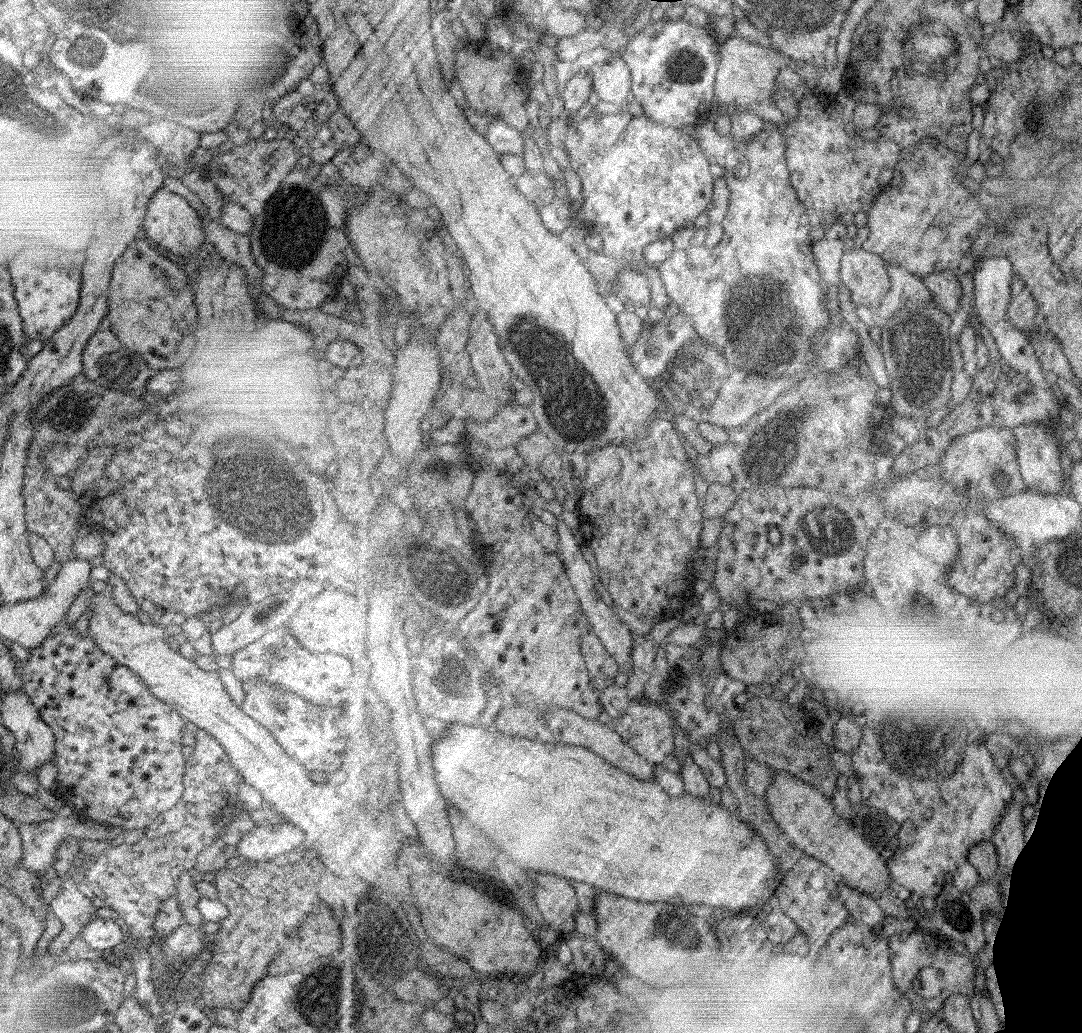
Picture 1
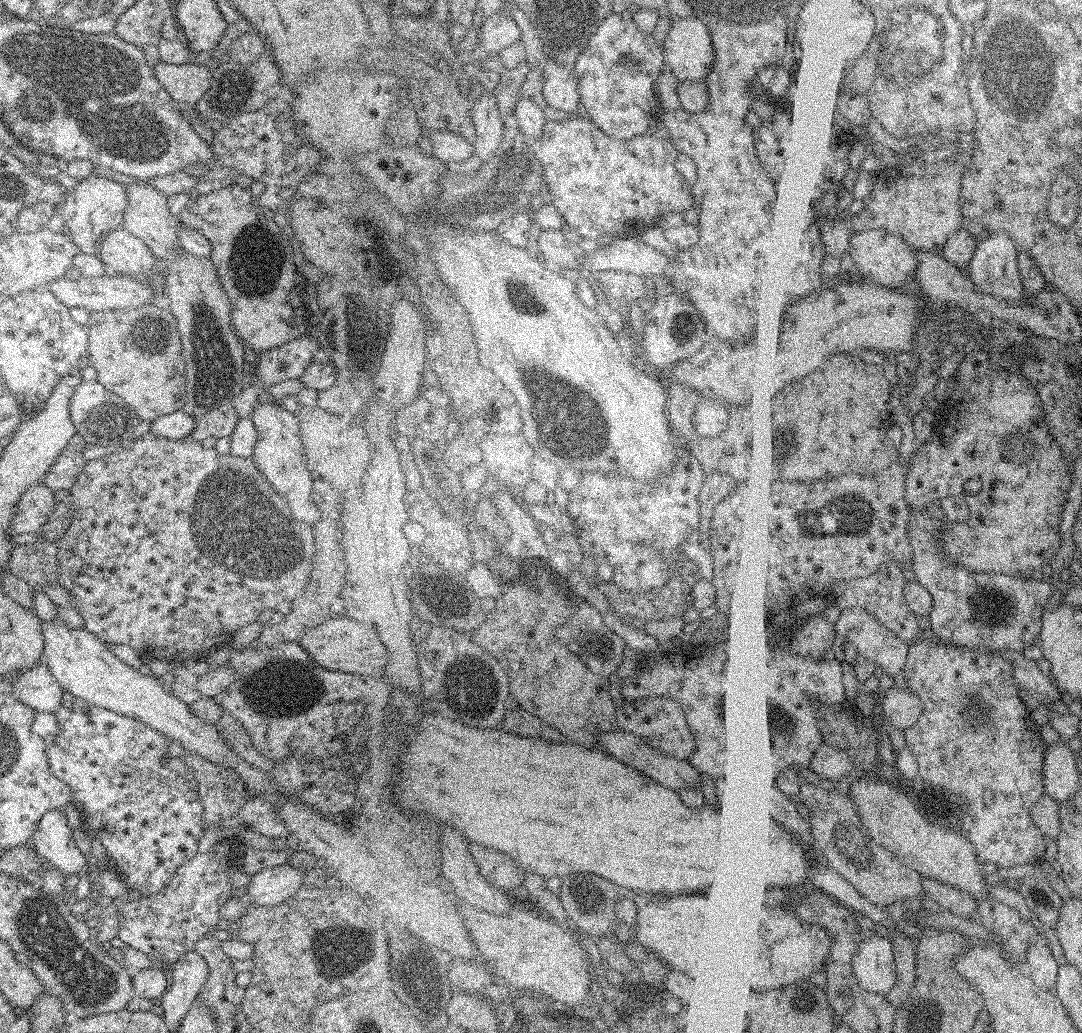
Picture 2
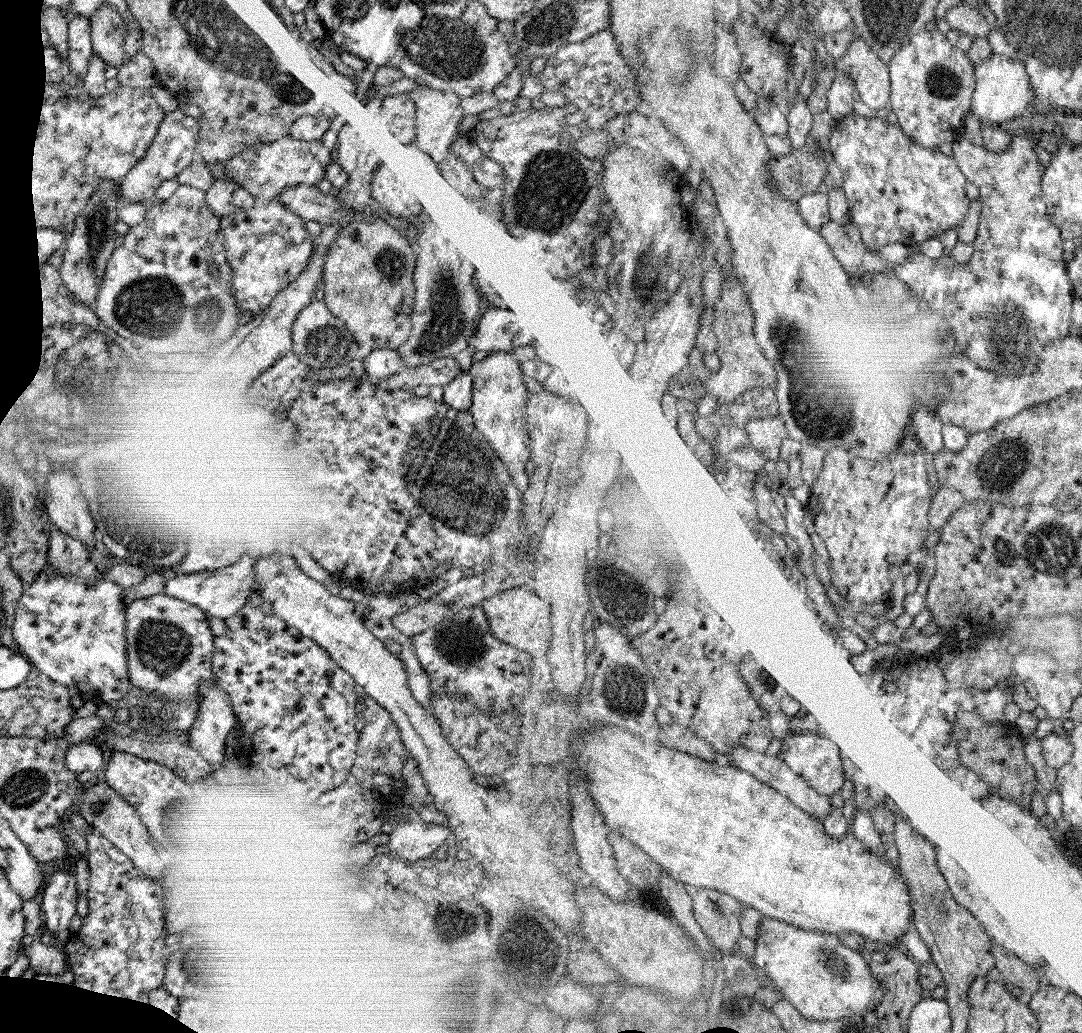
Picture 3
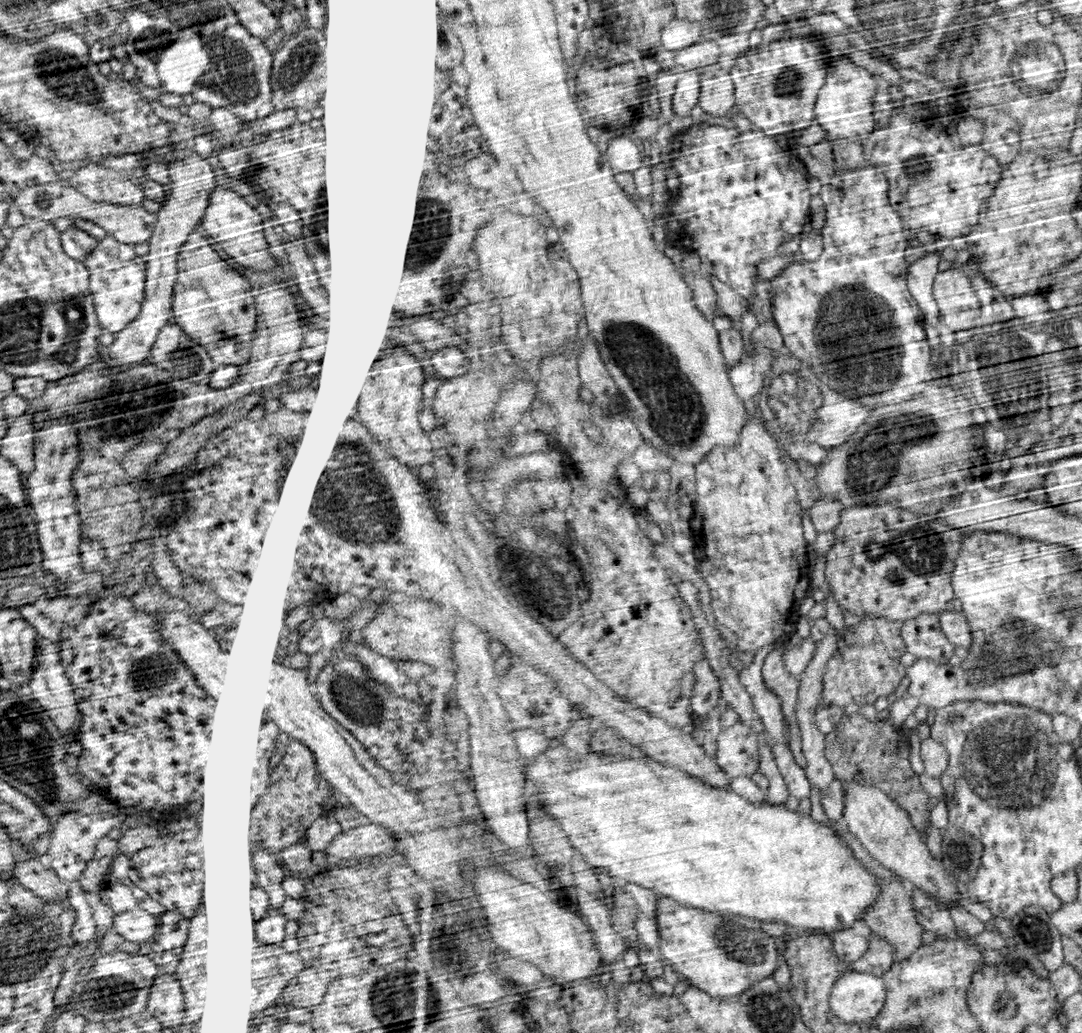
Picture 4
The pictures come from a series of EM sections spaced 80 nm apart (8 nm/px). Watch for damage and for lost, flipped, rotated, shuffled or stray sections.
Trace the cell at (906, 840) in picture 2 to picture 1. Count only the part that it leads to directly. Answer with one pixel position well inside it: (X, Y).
(811, 820)

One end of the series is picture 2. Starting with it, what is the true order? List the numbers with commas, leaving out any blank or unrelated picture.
2, 3, 1, 4

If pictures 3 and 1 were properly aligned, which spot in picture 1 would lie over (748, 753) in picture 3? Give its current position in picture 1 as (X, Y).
(580, 726)

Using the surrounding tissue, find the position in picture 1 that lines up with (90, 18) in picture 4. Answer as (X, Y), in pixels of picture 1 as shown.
(21, 28)

